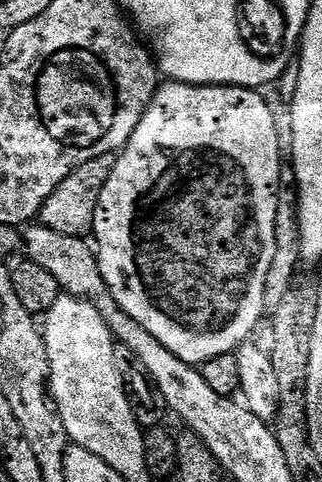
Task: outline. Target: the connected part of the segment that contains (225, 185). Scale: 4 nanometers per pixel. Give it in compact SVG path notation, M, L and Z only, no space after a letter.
M163 82L152 97L140 125L136 125L132 137L118 155L112 177L108 177L108 185L104 185L104 193L100 193L92 239L106 288L121 311L128 313L128 317L140 324L157 343L185 363L201 365L221 355L237 352L239 345L257 332L254 330L258 322L266 315L264 289L276 248L276 205L280 198L278 186L282 183L284 139L278 136L274 111L262 95L265 94L261 90L248 87L194 87L190 83Z

